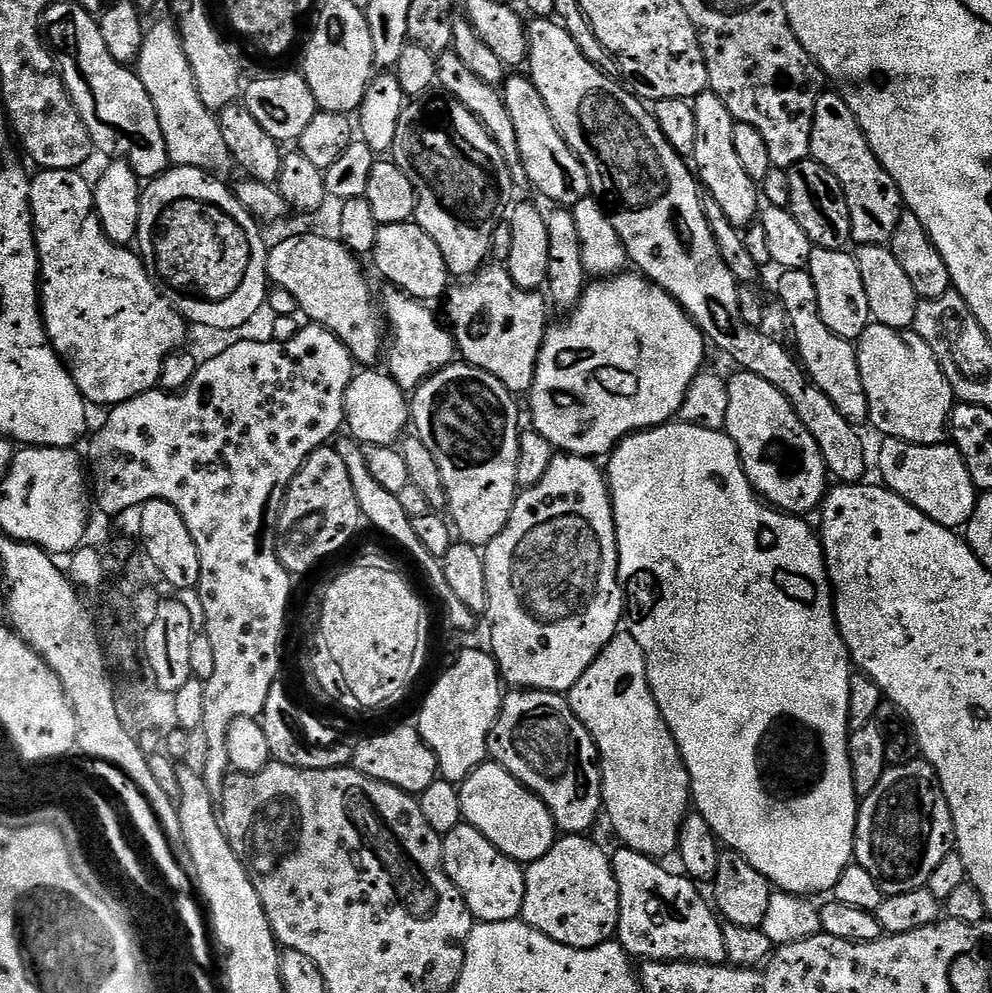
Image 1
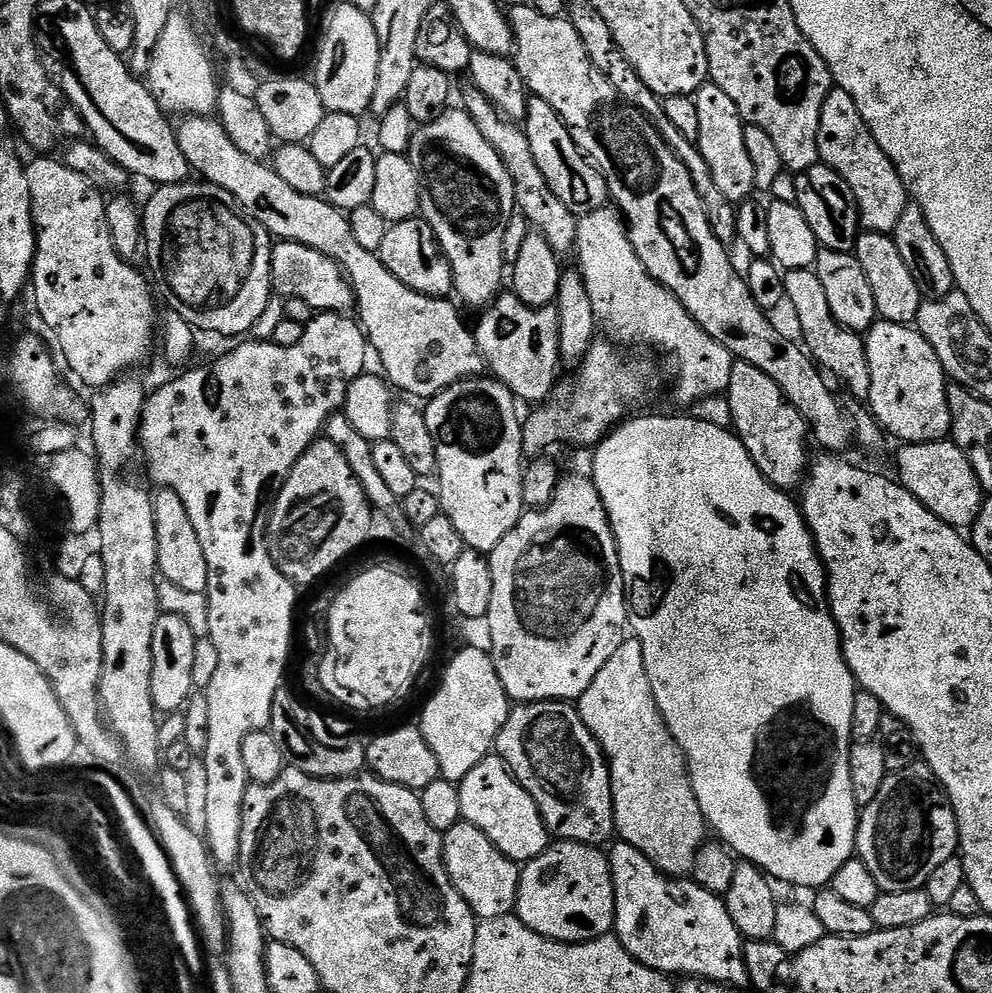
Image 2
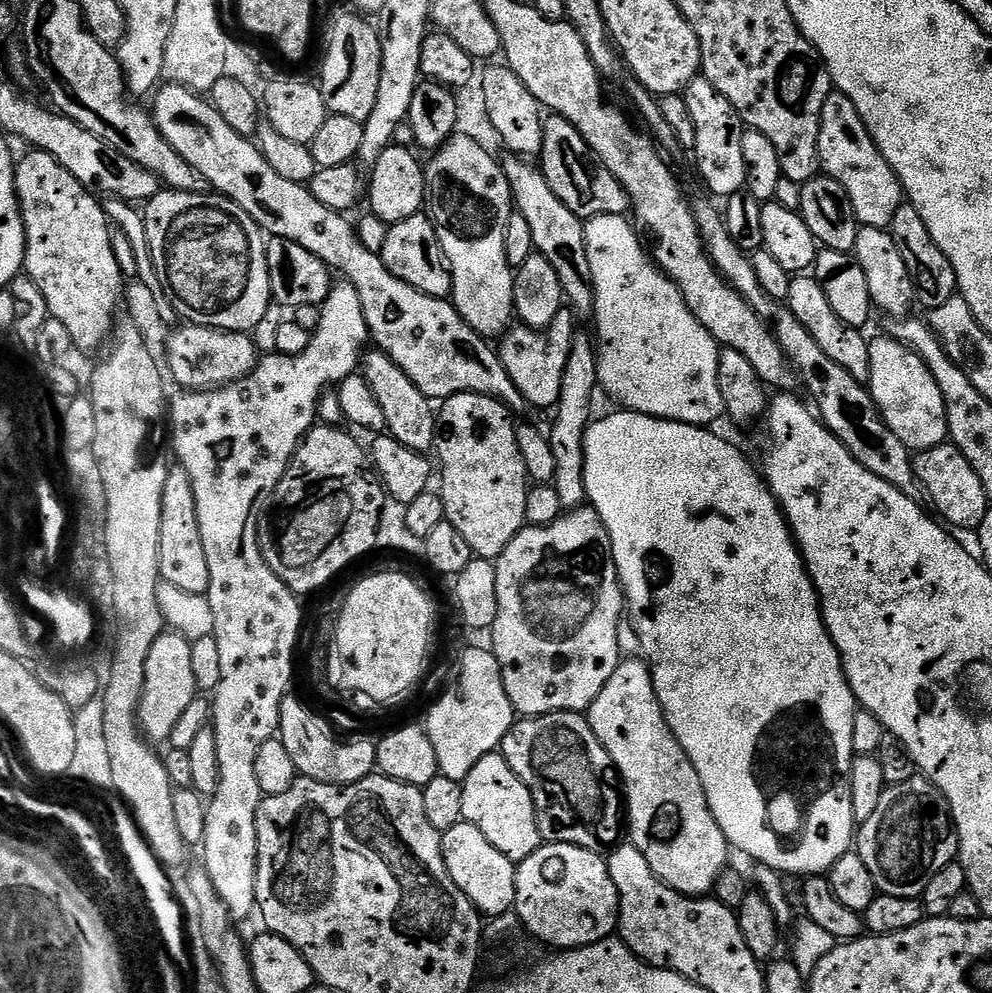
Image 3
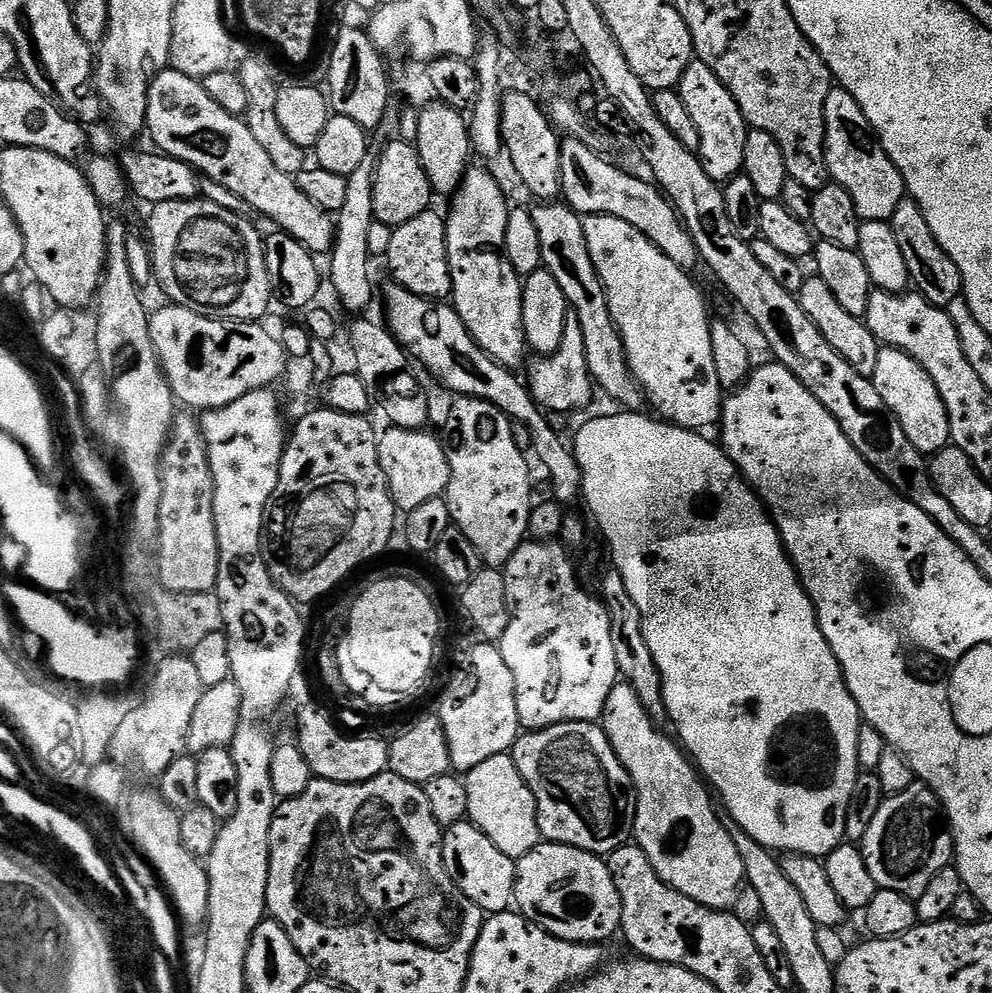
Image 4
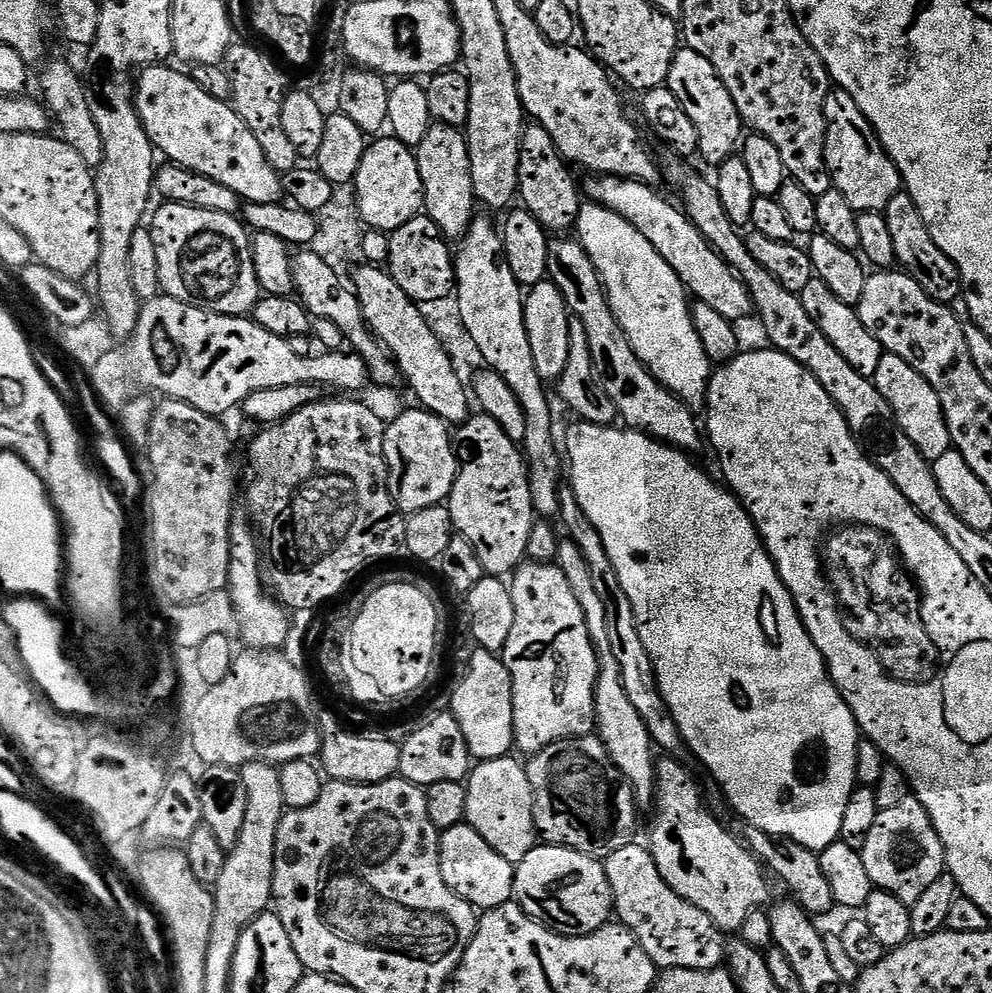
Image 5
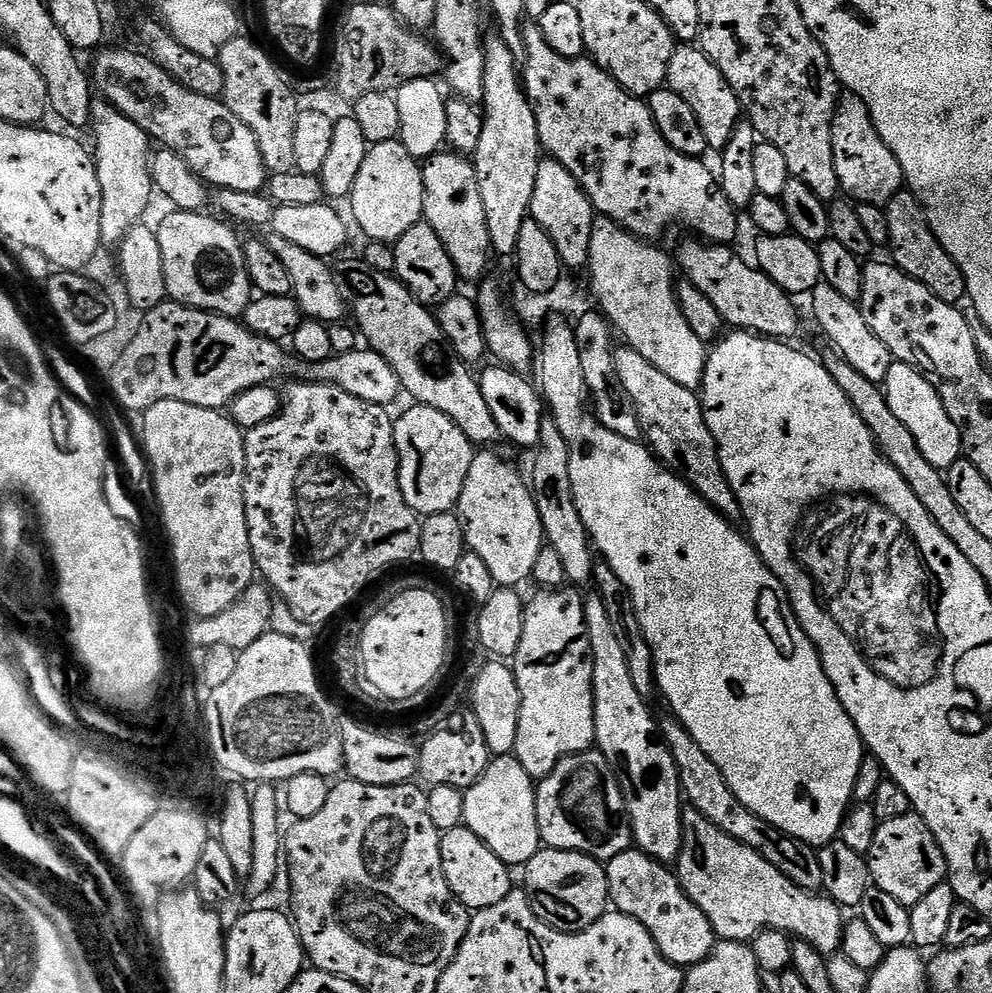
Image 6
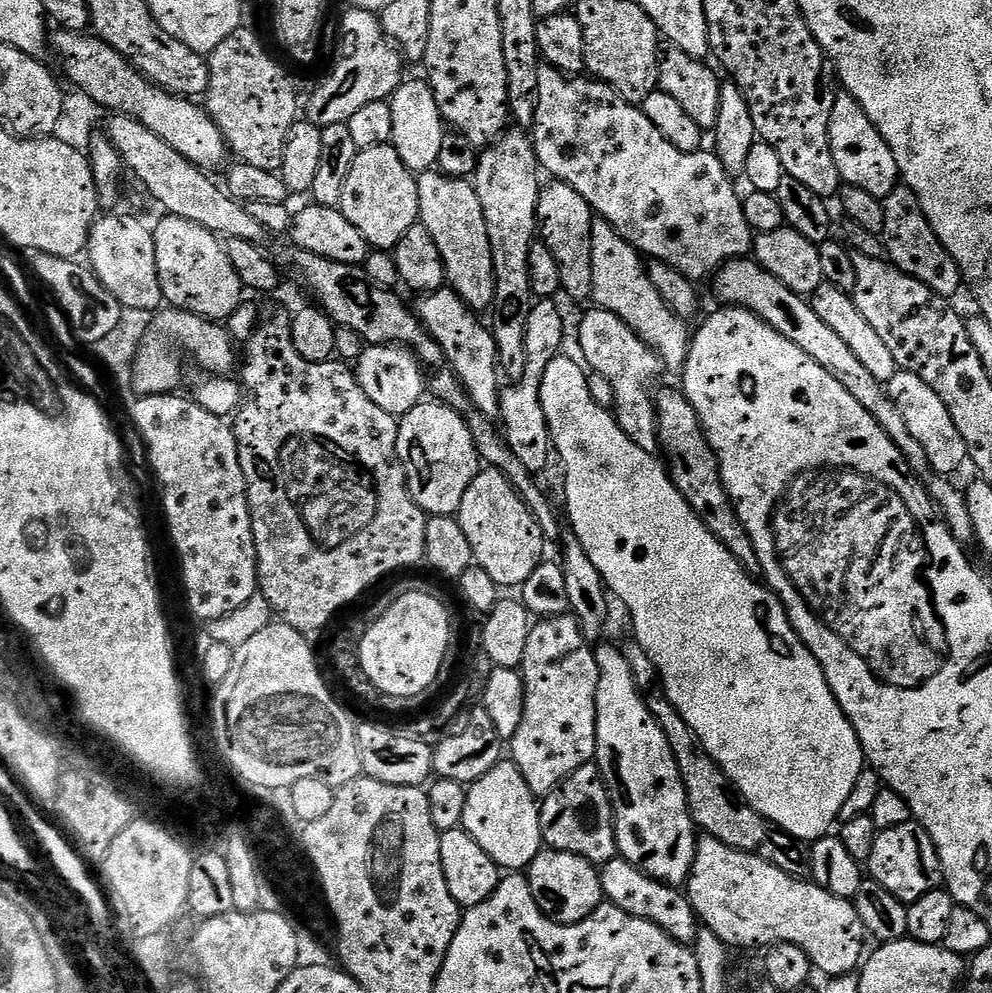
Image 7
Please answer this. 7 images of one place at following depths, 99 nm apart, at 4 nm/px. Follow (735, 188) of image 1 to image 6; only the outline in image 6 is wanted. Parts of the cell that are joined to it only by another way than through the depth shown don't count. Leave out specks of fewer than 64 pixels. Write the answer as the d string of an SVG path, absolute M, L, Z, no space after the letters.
M684 42L672 52L666 84L679 96L686 98L690 110L694 110L699 124L702 125L702 131L706 134L709 149L723 150L726 142L730 142L736 125L741 123L742 109L740 99L726 82L722 70L718 70L718 66L714 66L714 62L699 46Z

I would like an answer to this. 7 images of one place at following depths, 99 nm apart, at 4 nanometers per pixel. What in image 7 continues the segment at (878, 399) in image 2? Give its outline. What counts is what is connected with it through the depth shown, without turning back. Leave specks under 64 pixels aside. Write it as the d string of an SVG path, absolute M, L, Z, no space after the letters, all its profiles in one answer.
M898 370L894 378L886 381L886 387L888 396L894 402L894 406L898 406L902 419L906 421L910 434L914 434L922 450L926 450L928 464L935 475L951 477L953 475L951 472L956 472L963 464L969 463L966 442L962 442L958 426L954 426L954 418L950 410L946 410L946 402L942 402L942 398L938 398L938 394L934 394L934 390L930 390L930 386L926 386L926 382L918 378L918 374Z

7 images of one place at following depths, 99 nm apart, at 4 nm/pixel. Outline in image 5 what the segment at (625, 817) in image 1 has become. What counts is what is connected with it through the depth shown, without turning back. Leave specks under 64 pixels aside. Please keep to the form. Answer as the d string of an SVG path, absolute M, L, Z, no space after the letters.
M664 758L657 763L655 812L650 851L658 872L666 878L666 886L686 902L698 906L725 933L739 933L742 922L773 899L768 889L769 877L760 861L716 820L705 804L697 777L678 760Z

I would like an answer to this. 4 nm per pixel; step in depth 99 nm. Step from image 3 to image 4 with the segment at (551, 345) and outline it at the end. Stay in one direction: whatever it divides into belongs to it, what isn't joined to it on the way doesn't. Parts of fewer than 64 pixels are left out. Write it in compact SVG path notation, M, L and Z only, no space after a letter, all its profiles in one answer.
M569 311L566 318L566 330L562 334L562 346L554 350L551 356L536 356L526 364L526 383L528 390L545 413L576 412L592 400L594 381L588 375L586 366L586 341L582 338L582 326L578 314Z

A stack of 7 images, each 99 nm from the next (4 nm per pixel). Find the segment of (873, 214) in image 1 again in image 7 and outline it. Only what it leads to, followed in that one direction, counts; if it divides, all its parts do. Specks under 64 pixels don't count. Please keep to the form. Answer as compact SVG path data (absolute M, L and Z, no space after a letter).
M836 92L834 110L830 110L830 150L834 154L834 166L838 166L840 179L845 185L866 190L881 198L888 196L898 187L900 171L894 162L890 146L882 134L870 122L866 110L849 92Z

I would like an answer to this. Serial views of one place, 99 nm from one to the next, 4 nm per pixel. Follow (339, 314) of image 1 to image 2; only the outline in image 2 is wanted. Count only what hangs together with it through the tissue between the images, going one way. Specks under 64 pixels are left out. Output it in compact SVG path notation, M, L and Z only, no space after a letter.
M292 240L277 243L272 249L272 286L279 295L281 292L281 297L302 298L302 302L307 302L317 313L344 314L354 304L352 285L343 268L326 258L326 254L305 244L295 244Z

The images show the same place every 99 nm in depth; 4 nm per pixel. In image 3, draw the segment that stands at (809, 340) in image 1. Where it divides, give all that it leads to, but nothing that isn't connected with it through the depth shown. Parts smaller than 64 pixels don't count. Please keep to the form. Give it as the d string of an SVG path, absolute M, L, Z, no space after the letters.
M793 275L786 303L794 314L794 318L798 318L798 322L802 322L802 326L806 326L806 330L810 330L810 334L814 334L814 342L818 342L818 346L822 346L823 352L830 358L834 358L834 362L838 362L838 366L842 366L842 370L850 370L850 374L854 374L854 378L859 384L867 385L870 378L869 337L864 337L865 333L861 329L842 322L842 318L838 318L838 314L834 314L834 310L826 298L826 290L822 290L815 275Z

